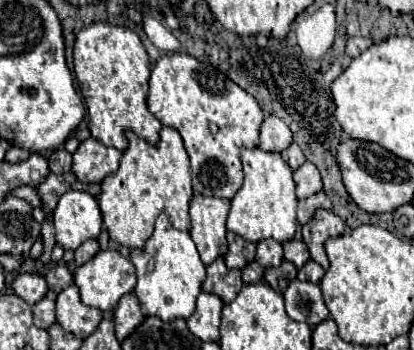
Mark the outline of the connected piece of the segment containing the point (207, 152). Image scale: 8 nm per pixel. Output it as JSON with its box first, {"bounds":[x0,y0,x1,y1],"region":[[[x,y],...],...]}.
{"bounds":[150,53,264,199],"region":[[[186,53],[160,57],[150,75],[150,113],[168,127],[174,127],[186,145],[192,165],[194,193],[232,199],[244,183],[240,149],[258,147],[258,129],[264,113],[256,99],[230,81],[212,65],[204,65]]]}

